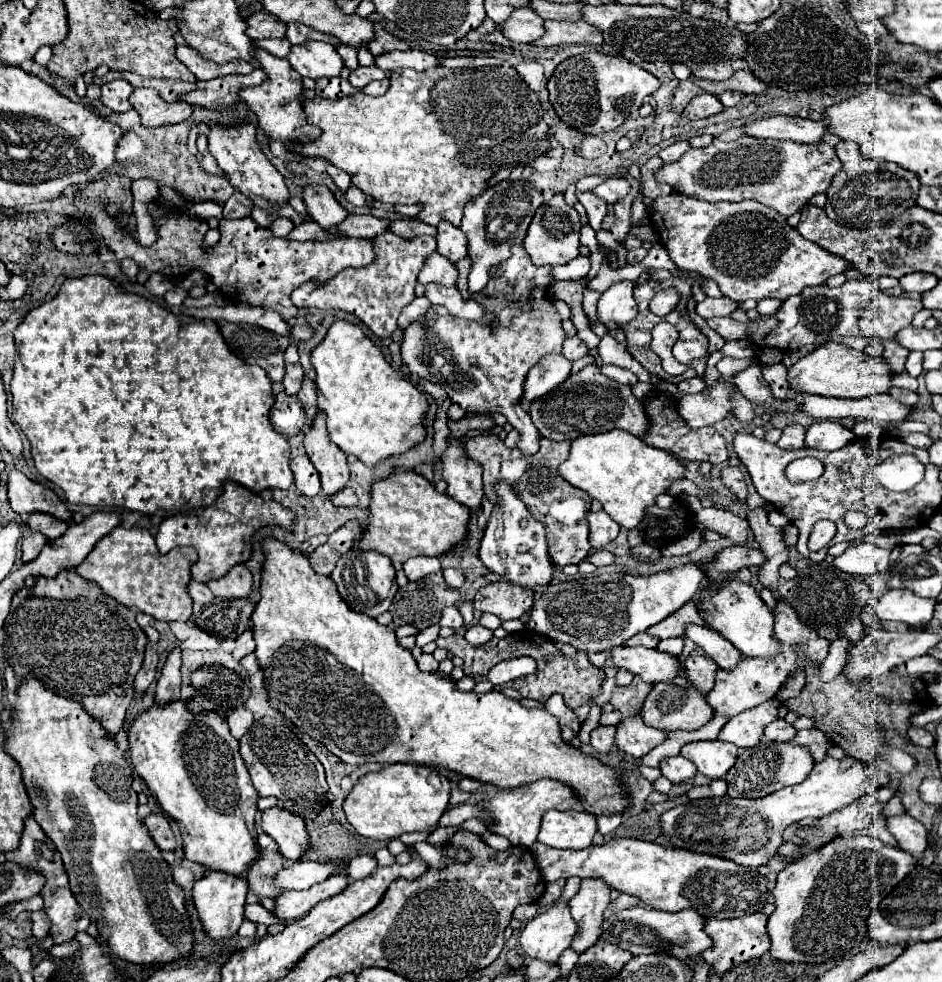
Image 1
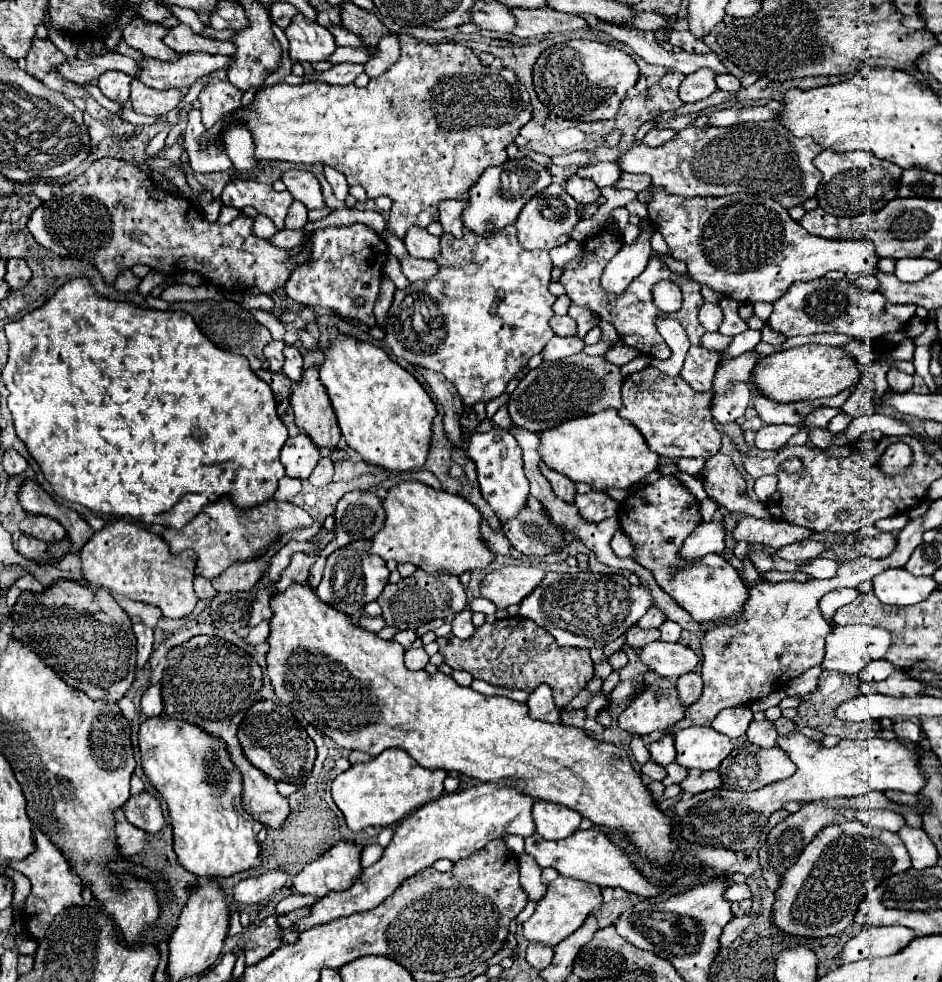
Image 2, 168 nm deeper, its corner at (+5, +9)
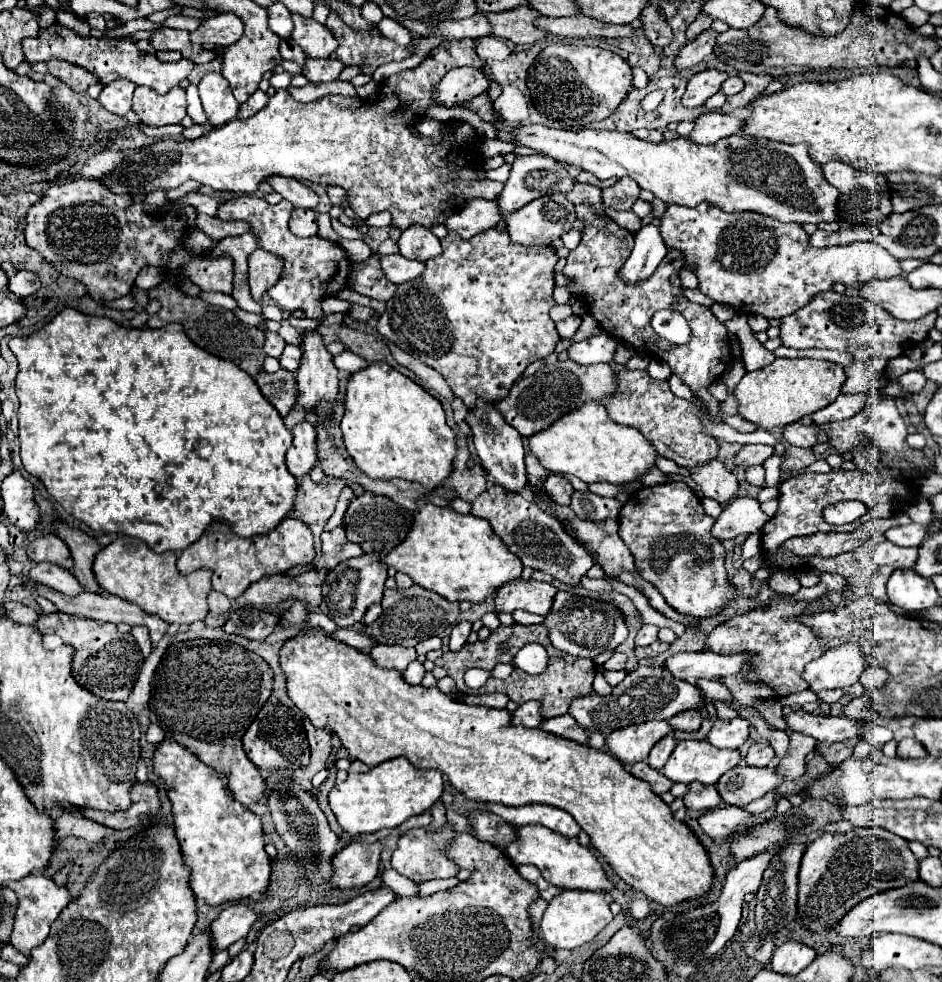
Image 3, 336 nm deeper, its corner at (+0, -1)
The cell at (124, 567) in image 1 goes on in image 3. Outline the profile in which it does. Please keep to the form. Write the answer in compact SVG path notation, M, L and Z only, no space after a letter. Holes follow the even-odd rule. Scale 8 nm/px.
M118 536L112 544L102 548L94 560L94 574L102 590L140 606L146 614L160 616L172 626L192 624L196 620L204 620L208 614L206 598L212 590L212 572L202 568L188 576L182 576L176 570L174 552L156 554L138 538Z

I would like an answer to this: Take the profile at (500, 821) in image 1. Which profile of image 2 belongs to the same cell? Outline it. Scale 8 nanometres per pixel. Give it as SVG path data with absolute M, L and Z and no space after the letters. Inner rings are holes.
M477 784L453 794L443 794L437 802L429 802L421 806L417 812L409 814L395 828L395 834L389 846L385 848L381 860L377 860L369 868L363 868L361 876L351 884L351 888L343 892L325 894L311 906L309 916L301 918L287 930L279 928L279 934L303 932L307 928L331 922L341 916L371 910L379 906L385 898L389 898L405 878L413 876L419 870L429 868L435 860L447 858L451 862L457 862L461 858L467 858L469 854L475 854L487 842L501 838L505 832L519 834L523 838L531 836L535 832L531 816L533 802L535 798L521 794L511 784Z

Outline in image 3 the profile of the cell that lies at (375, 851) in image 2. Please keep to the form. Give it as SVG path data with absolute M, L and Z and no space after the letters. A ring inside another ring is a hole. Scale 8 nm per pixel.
M392 868L382 872L382 882L384 882L390 890L394 890L400 898L404 898L404 896L406 896L406 898L412 898L412 896L418 894L418 884L414 884L412 880L406 880L406 878L400 876L398 872L394 872Z

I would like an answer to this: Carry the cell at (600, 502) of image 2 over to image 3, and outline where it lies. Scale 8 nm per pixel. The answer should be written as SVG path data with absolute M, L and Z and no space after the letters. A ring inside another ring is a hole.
M574 490L570 508L582 520L600 522L606 518L616 518L622 504L616 498L604 498L604 496L590 492L590 490Z

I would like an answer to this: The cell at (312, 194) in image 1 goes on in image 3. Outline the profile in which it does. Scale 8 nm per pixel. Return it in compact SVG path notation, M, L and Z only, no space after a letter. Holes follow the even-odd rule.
M270 176L268 184L288 202L292 202L294 208L316 208L318 196L300 184L296 178L284 178L284 176Z

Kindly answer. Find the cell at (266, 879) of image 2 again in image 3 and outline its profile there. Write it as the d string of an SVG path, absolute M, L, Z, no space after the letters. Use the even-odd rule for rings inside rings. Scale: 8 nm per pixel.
M244 904L222 910L220 916L208 928L210 946L214 948L214 952L226 950L230 944L244 938L256 920L256 912Z

